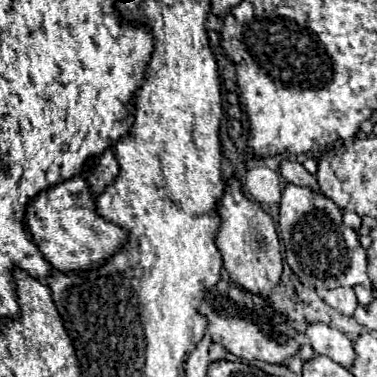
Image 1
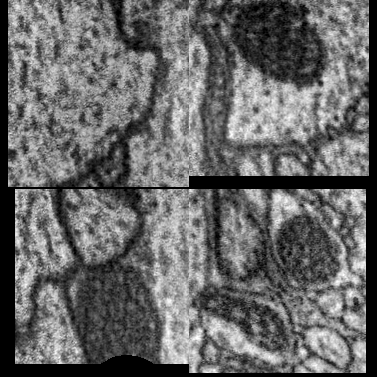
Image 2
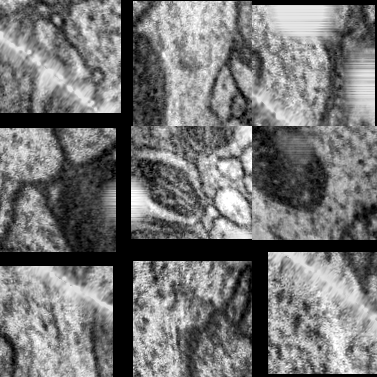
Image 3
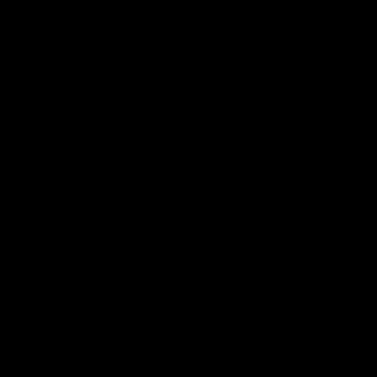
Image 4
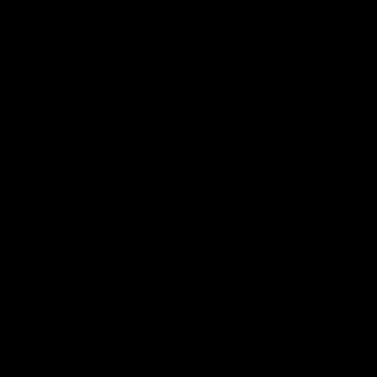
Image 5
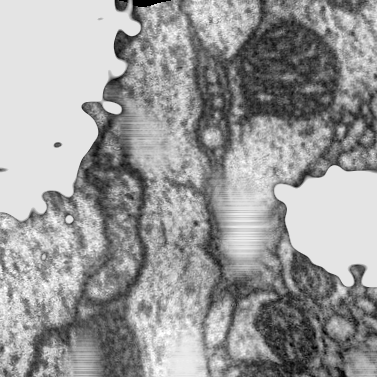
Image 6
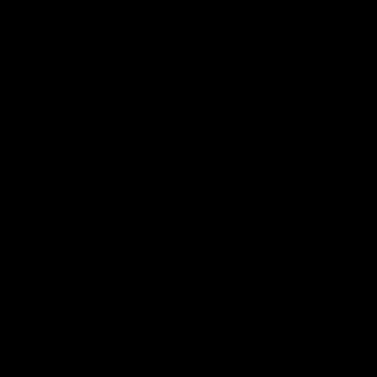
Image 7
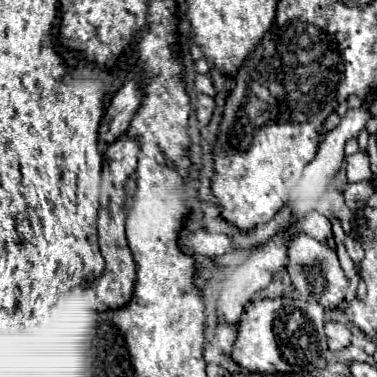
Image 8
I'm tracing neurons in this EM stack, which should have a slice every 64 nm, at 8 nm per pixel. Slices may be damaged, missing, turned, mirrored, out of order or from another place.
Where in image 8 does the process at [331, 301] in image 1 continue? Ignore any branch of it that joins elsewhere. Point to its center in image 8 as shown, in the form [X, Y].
[339, 338]

